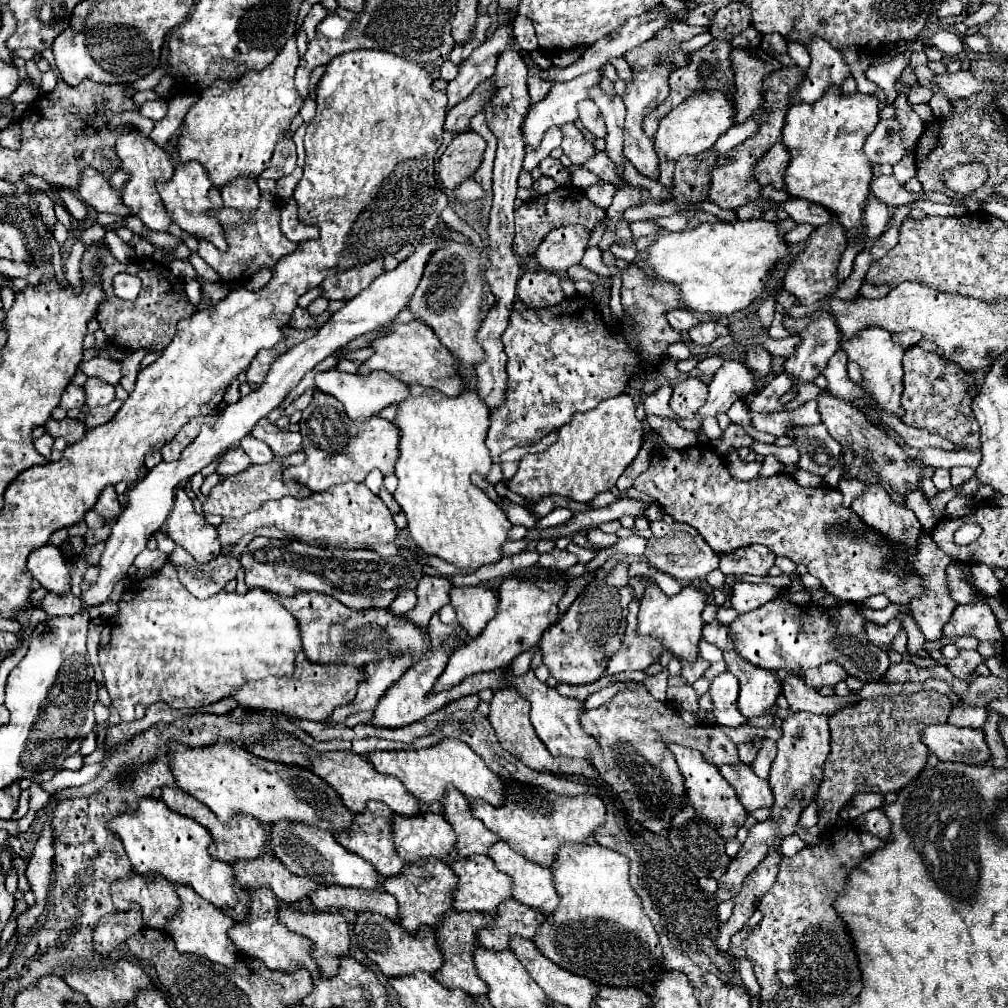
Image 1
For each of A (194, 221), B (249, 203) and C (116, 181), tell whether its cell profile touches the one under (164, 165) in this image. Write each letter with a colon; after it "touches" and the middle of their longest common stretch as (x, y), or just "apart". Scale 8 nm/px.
A: touches (160, 195)
B: apart
C: touches (128, 180)

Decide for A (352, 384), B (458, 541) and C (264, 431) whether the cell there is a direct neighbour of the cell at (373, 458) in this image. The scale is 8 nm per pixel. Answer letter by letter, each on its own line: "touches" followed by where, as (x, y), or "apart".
A: touches (344, 407)
B: touches (399, 445)
C: touches (301, 441)

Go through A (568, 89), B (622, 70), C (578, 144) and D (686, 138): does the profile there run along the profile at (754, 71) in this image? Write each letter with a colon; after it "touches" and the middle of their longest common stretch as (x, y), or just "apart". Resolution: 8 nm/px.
A: apart
B: apart
C: apart
D: touches (735, 111)

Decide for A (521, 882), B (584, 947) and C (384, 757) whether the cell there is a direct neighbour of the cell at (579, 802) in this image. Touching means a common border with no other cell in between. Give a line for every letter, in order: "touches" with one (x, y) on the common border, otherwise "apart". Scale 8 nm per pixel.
A: touches (522, 855)
B: touches (569, 842)
C: touches (489, 802)

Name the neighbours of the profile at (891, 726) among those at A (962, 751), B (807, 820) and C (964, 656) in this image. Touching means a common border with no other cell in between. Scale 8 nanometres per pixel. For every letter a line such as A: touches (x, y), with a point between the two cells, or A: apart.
A: touches (924, 731)
B: touches (817, 811)
C: apart

